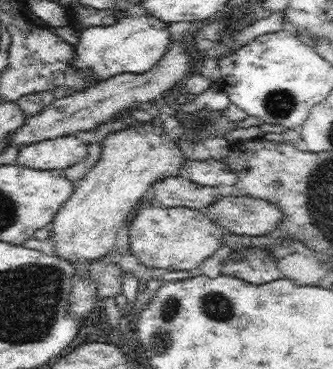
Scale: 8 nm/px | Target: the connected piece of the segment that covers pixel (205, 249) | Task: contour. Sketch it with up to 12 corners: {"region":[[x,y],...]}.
{"region":[[154,203],[128,228],[143,265],[193,272],[226,233],[206,210]]}

